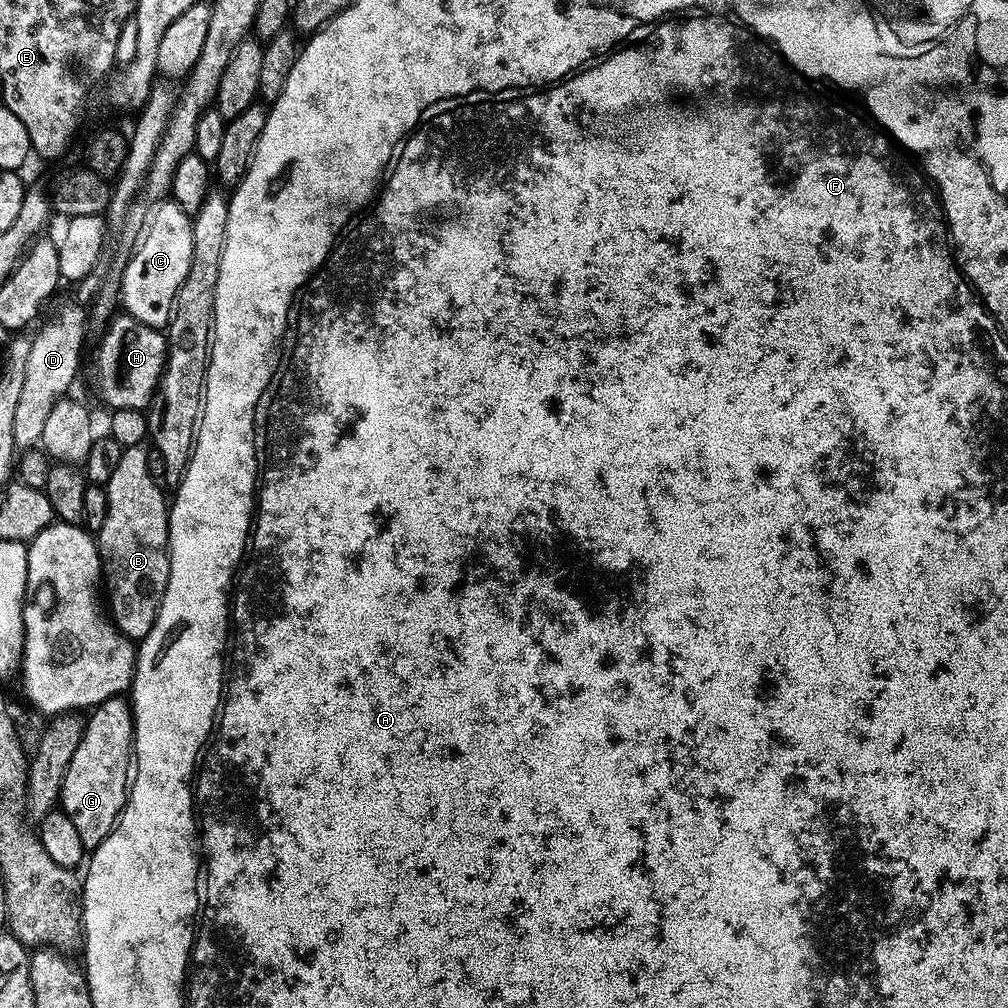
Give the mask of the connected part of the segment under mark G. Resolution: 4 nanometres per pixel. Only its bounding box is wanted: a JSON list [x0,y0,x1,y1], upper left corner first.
[59,695,134,849]

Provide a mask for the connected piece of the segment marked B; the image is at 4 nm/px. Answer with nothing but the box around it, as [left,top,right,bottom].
[94,446,170,642]

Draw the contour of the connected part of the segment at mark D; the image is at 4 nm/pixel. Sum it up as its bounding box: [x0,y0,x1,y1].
[14,304,90,450]

